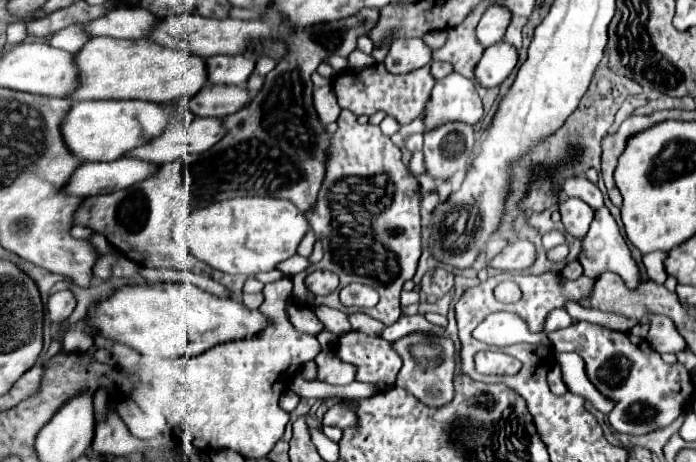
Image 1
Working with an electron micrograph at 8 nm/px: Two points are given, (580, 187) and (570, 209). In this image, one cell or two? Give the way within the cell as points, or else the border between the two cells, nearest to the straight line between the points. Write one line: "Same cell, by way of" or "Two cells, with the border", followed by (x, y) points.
Two cells, with the border (564, 197), (580, 198), (580, 200), (583, 200), (584, 202), (586, 202), (586, 204), (589, 204), (595, 211)

